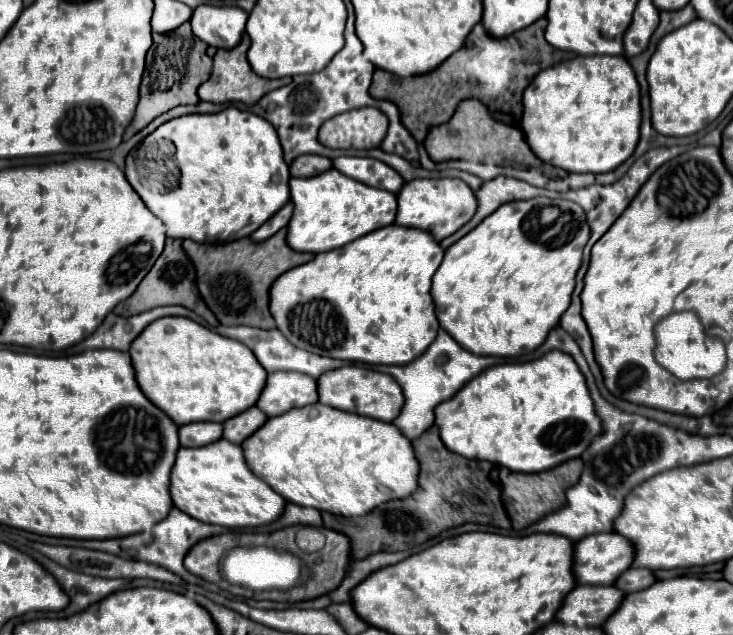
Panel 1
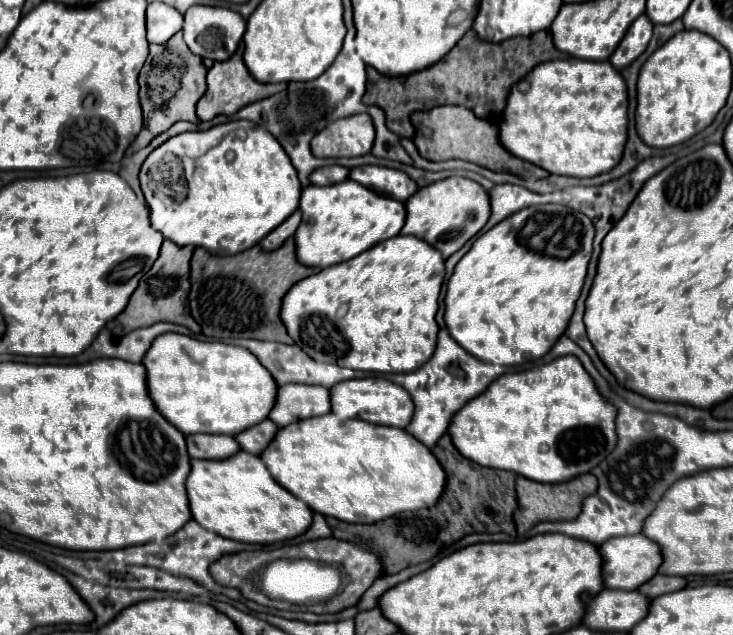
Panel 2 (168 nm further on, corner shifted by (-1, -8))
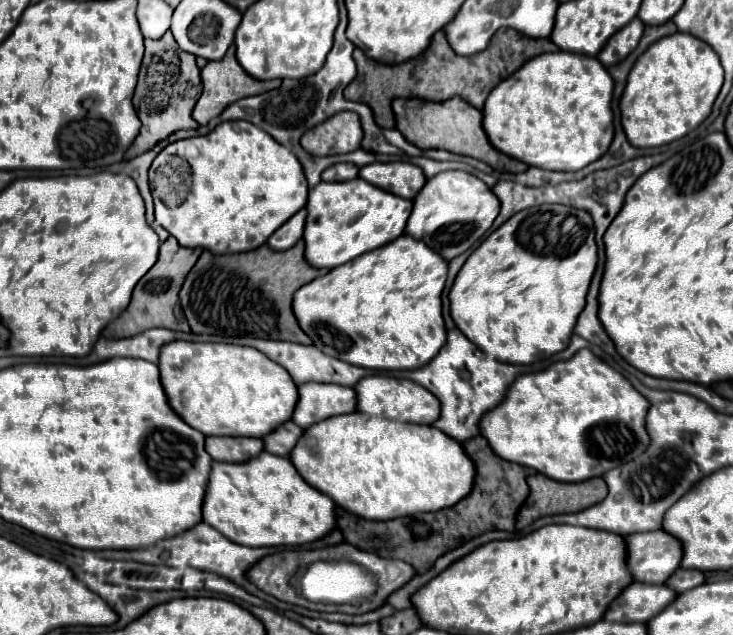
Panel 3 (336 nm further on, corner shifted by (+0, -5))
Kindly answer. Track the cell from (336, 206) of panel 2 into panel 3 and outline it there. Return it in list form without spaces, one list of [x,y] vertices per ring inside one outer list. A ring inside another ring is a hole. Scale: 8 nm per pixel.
[[[361,177],[341,183],[321,181],[309,191],[307,199],[307,223],[303,231],[307,263],[317,269],[333,269],[361,253],[387,245],[403,235],[411,207],[411,201],[395,197],[383,189],[375,189],[375,185],[369,185]]]

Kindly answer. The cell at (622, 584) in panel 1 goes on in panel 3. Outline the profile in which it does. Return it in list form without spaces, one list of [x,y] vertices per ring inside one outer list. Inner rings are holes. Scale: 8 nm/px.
[[[677,569],[667,581],[665,585],[671,587],[675,593],[683,593],[687,589],[693,589],[697,585],[701,585],[705,581],[705,575],[701,571],[689,571],[689,569]]]

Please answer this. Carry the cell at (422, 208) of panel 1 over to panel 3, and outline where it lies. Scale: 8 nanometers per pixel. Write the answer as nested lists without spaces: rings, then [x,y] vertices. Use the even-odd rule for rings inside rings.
[[[443,171],[431,177],[413,199],[413,211],[405,233],[427,243],[445,261],[467,251],[491,227],[499,213],[499,199],[475,175],[465,171]],[[439,231],[439,233],[437,233]]]

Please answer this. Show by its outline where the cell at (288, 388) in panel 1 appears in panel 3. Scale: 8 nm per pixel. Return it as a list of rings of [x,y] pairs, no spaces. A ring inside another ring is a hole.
[[[301,383],[297,385],[299,399],[295,403],[291,421],[307,429],[309,425],[343,413],[355,411],[355,391],[331,383]]]

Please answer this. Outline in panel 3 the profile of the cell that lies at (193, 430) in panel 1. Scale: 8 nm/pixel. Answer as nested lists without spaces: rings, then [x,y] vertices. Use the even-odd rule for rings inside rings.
[[[205,437],[205,451],[213,461],[239,463],[263,451],[263,441],[255,437]]]

